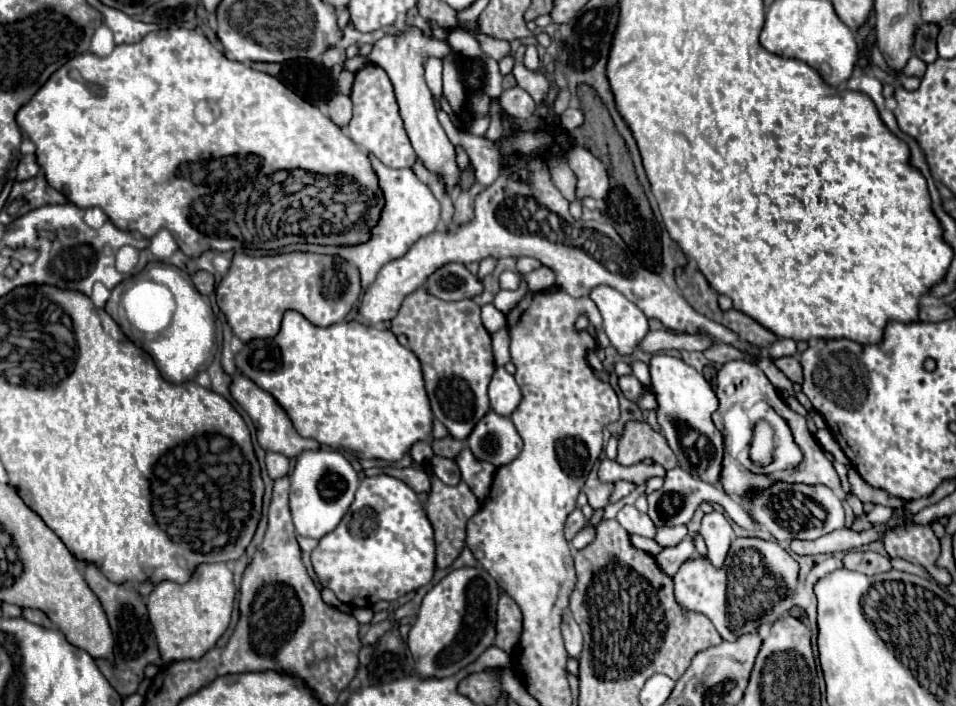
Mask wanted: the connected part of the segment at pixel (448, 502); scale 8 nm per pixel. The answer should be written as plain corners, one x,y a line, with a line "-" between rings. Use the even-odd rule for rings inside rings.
425,468
431,474
431,494
427,500
427,516
435,530
435,542
437,542
437,566
449,568
465,548
465,530
471,516
479,512
479,502
471,494
469,486
465,482
459,482
457,486
445,486
429,468

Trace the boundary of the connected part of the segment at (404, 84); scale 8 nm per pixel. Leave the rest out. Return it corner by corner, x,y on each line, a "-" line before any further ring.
409,28
403,36
383,36
381,40
377,40
369,54
369,62
381,66
391,78
395,96
397,96
397,104
399,104
399,114
403,118
403,124
405,124
407,136
413,144
413,150
417,152
417,158
423,162
423,166
429,172
433,172
445,184
447,190
453,190
461,176
461,170
455,160
455,146
451,144
451,140
447,138
445,130
441,128
441,124
437,120
433,96
427,88
425,76
423,76
423,64
429,56
445,58
449,52
451,52
451,48
447,46
447,42
423,36
417,28

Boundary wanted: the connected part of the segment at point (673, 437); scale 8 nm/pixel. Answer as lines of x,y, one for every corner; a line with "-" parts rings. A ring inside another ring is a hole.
665,354
653,356
649,370
651,370
653,386
645,388
645,390
657,394
659,426
661,426
663,436
667,438
667,444
675,452
679,466
683,470
687,470
689,474
697,472
697,476
709,484
717,484
719,476
721,476
721,462
723,462
723,436
711,420
711,414
719,408
719,400
717,400
711,384
703,378
703,374
699,374
695,368
685,364
681,358
673,358
673,356
665,356
-
687,430
695,430
695,432
707,436
711,448
707,448
707,452
699,456
699,452
697,452
699,448
683,446
683,434

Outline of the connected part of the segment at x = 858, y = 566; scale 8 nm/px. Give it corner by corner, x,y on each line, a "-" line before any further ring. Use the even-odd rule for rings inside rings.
847,552
843,556
843,566
847,570
863,572
867,576
873,576
873,574
891,570
889,556
881,556
877,552

